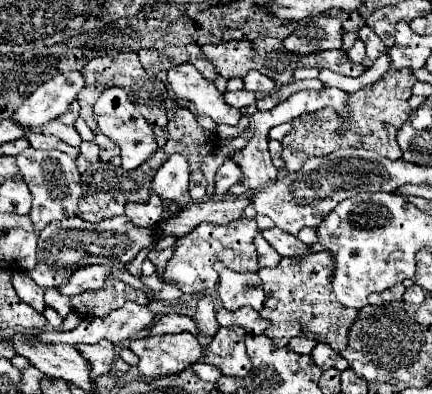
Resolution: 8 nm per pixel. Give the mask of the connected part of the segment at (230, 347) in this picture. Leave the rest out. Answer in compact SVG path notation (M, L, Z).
M238 326L220 328L204 352L204 362L216 366L226 376L244 378L252 364L244 346L246 330Z

